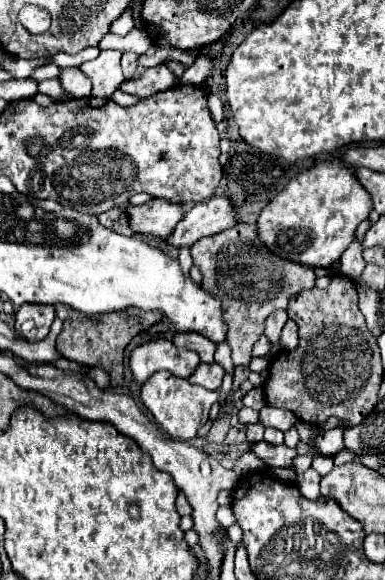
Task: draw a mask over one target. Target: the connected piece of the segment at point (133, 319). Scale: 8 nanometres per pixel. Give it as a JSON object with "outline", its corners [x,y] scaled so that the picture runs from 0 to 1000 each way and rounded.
{"outline":[[[143,528],[148,548],[164,552],[164,569],[148,579],[148,607],[190,624],[205,624],[231,634],[268,634],[288,645],[288,666],[319,659],[319,603],[361,576],[423,552],[423,541],[371,538],[371,534],[319,534],[304,541],[257,541],[252,548],[221,545],[179,528]]]}

